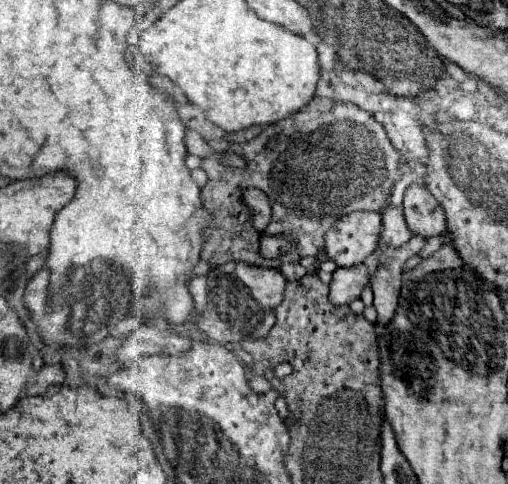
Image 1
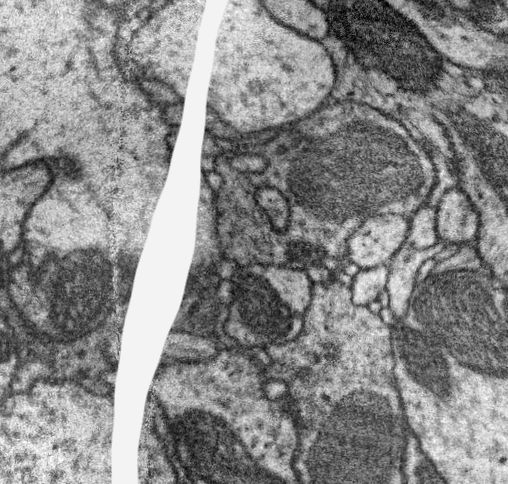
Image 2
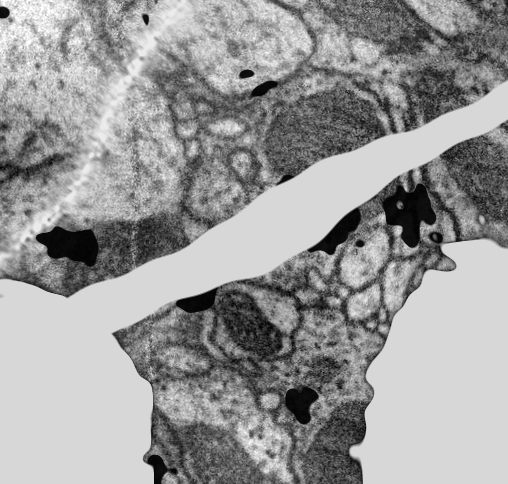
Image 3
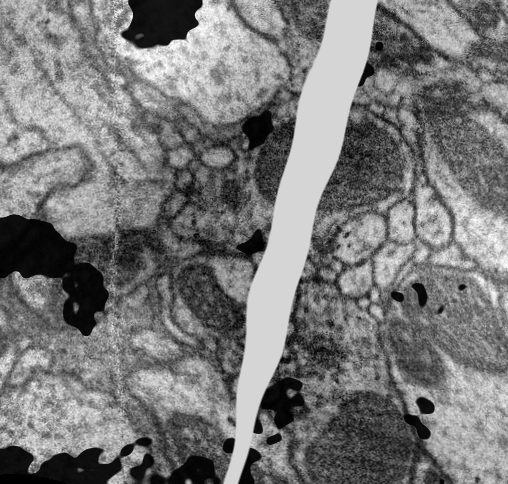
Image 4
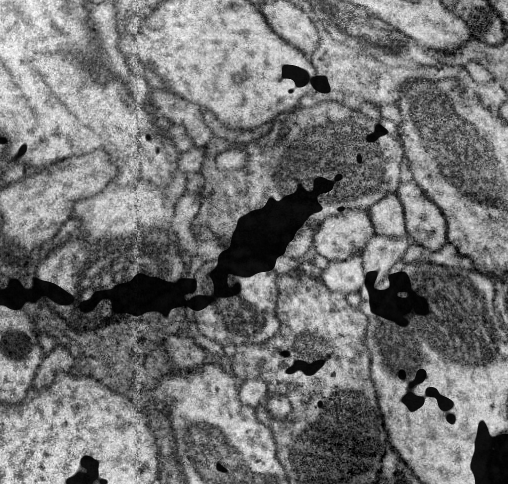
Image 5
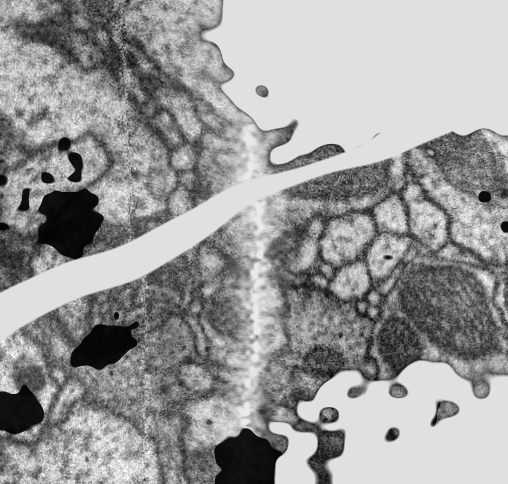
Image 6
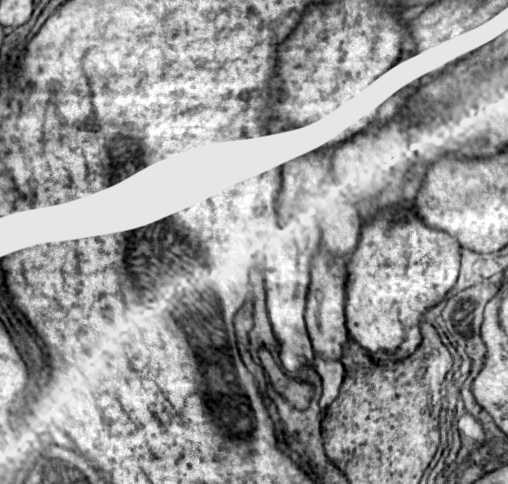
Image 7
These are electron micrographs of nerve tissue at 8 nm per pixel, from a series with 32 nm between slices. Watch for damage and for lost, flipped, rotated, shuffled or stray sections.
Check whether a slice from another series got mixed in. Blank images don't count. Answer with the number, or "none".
7

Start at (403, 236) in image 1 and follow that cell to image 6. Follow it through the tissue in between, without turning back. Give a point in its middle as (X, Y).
(391, 215)

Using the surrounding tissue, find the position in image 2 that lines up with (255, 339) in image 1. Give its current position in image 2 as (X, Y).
(280, 343)

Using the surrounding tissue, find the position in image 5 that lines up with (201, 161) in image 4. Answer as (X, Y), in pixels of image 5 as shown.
(213, 164)

